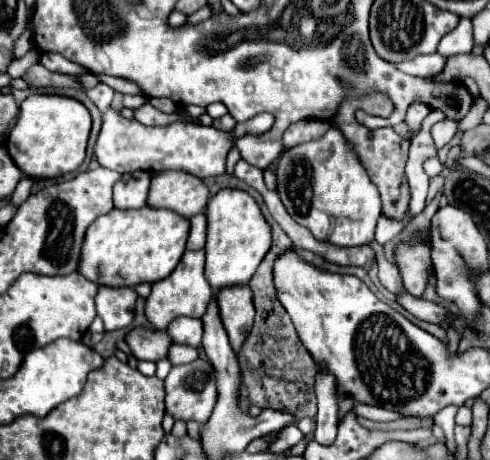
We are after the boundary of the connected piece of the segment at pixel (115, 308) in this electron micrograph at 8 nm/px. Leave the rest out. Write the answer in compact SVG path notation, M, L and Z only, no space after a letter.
M100 287L96 295L96 313L102 317L106 331L128 327L134 319L136 291L130 287Z

